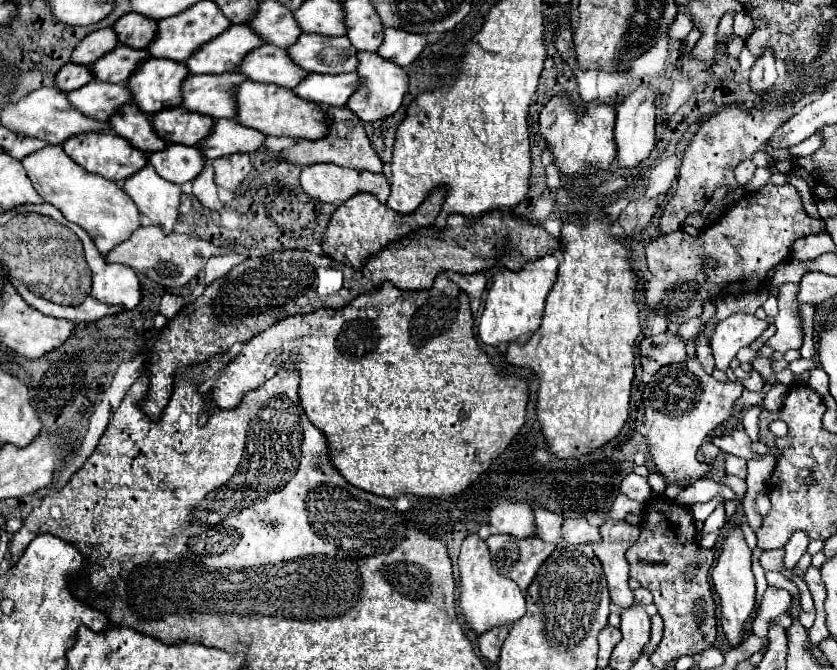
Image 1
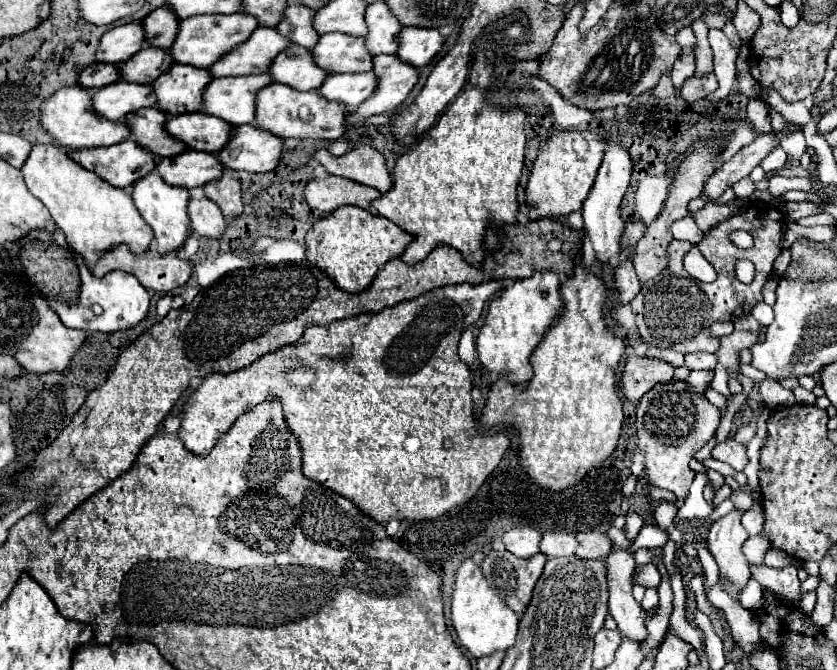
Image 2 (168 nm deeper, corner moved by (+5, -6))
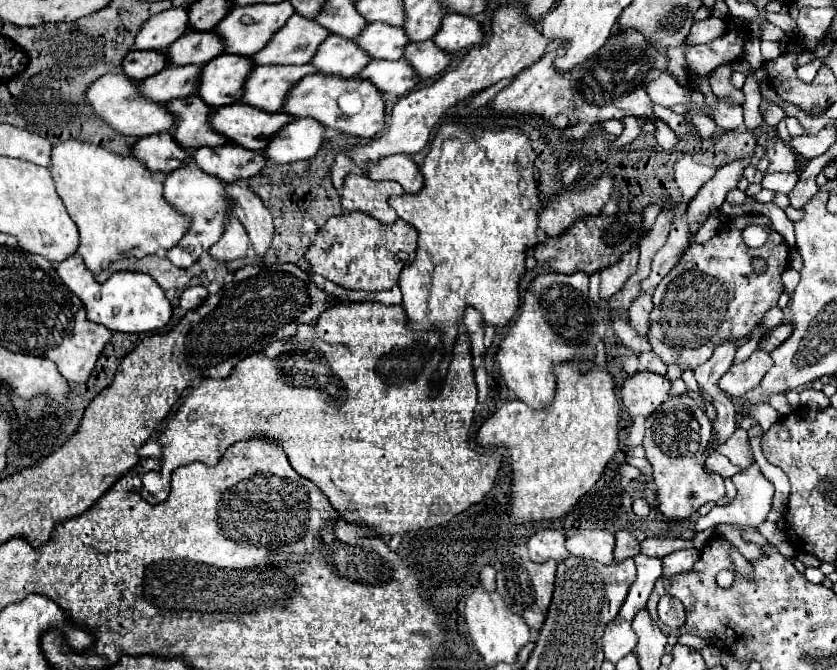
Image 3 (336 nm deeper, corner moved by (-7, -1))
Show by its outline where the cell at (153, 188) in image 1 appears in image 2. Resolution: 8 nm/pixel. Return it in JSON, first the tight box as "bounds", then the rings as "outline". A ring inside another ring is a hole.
{"bounds":[132,170,190,254],"outline":[[[154,170],[152,174],[144,176],[140,182],[134,184],[134,192],[132,198],[142,214],[142,218],[152,226],[154,236],[156,236],[156,250],[158,254],[170,254],[170,252],[178,252],[184,242],[190,238],[190,218],[188,218],[188,200],[190,200],[190,192],[186,188],[180,186],[170,186],[166,184],[160,174]]]}

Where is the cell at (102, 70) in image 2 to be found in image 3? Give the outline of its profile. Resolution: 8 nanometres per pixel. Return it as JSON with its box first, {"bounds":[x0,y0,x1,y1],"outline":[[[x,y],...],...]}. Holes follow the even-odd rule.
{"bounds":[122,51,166,81],"outline":[[[130,51],[124,57],[122,69],[124,69],[126,77],[130,77],[134,81],[142,81],[142,79],[162,71],[164,65],[166,65],[166,59],[164,59],[164,53],[160,53],[160,51]]]}

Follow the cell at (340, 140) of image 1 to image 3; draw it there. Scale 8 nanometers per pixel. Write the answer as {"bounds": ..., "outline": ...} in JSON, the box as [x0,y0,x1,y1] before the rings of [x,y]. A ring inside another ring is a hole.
{"bounds":[366,155,422,193],"outline":[[[388,155],[374,165],[366,163],[366,175],[374,181],[398,181],[404,193],[418,193],[422,189],[418,165],[408,155]]]}

